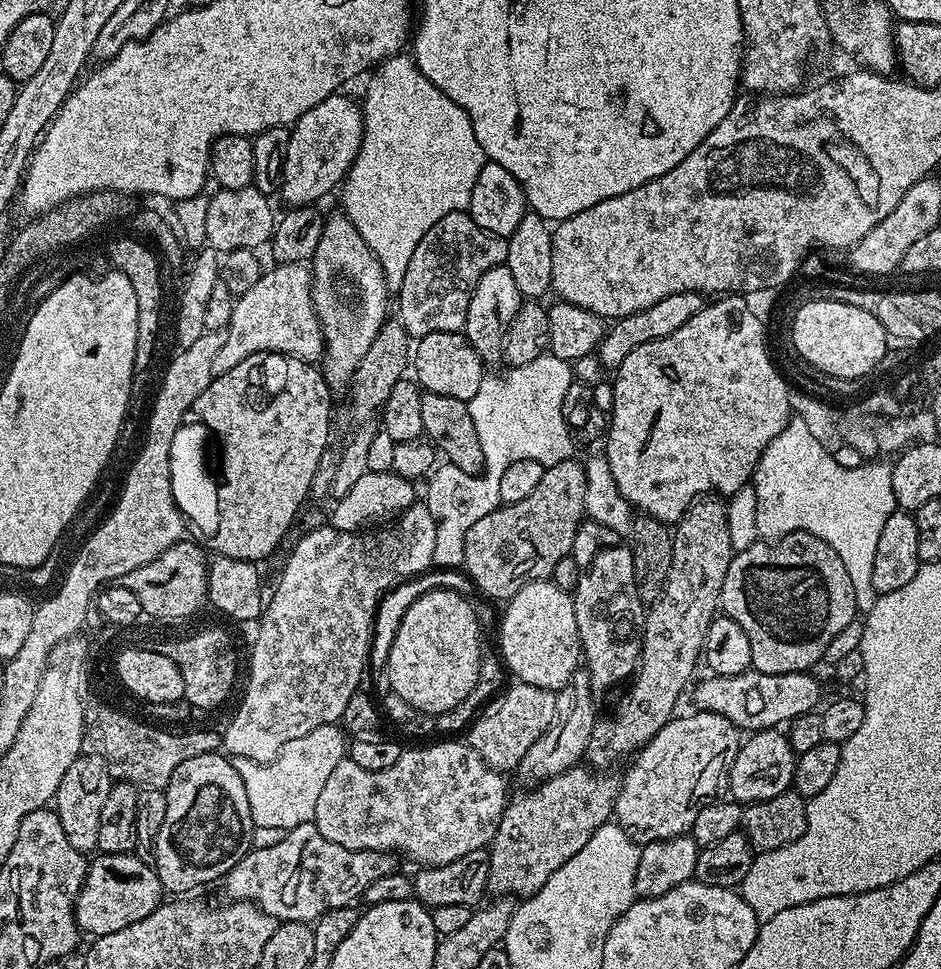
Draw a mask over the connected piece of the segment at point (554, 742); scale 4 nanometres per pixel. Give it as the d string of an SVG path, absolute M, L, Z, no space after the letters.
M578 670L556 693L556 705L554 706L554 722L526 750L526 758L514 769L514 776L524 783L524 786L535 786L541 784L544 780L554 778L566 770L577 767L584 760L584 751L590 742L590 734L594 730L594 722L598 718L596 712L596 700L592 690L592 684L588 680L588 673L584 670Z

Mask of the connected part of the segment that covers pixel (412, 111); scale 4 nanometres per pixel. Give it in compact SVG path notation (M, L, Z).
M404 55L389 56L387 60L383 60L382 63L371 69L370 75L367 77L367 80L369 79L368 85L364 88L364 100L362 99L364 137L360 143L356 160L352 164L352 169L344 177L342 185L342 193L344 192L343 215L348 217L348 221L352 223L354 230L358 230L358 234L362 234L362 242L366 242L366 246L370 246L370 250L378 258L388 283L389 293L392 294L396 294L400 290L410 258L413 257L414 250L417 249L418 242L422 240L422 236L431 227L435 226L436 222L451 212L462 212L468 209L470 206L470 194L474 194L474 182L478 182L478 174L482 174L482 166L486 163L484 151L474 134L474 126L470 122L468 112L462 110L462 106L454 103L434 82L430 82L430 78L426 78L426 74L422 74L422 70L418 70L416 61L411 55Z

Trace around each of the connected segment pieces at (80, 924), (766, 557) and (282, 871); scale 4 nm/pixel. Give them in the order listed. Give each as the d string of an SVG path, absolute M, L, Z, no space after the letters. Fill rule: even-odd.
M105 852L96 858L88 865L88 873L76 899L76 926L81 933L89 932L92 938L114 934L114 930L126 930L126 926L142 922L142 918L160 907L162 889L153 865L142 862L132 852Z
M792 532L789 536L781 536L775 542L757 542L750 545L746 550L735 553L730 562L730 570L726 570L726 578L722 582L720 608L723 615L728 616L734 622L738 622L738 626L742 626L742 630L746 630L746 638L750 638L752 668L762 674L792 674L815 669L815 664L824 660L826 646L830 646L834 634L838 634L838 630L842 630L842 626L846 626L858 616L854 586L850 582L850 574L846 574L846 566L842 566L842 558L838 558L835 550L826 542L822 542L822 538L809 532Z
M315 823L303 824L297 828L287 829L281 836L284 837L282 837L281 840L274 841L269 848L253 847L233 866L232 869L230 869L230 871L228 871L228 875L223 877L222 880L222 885L224 884L225 890L228 891L227 899L229 901L235 902L238 900L246 900L250 904L257 904L263 912L270 914L278 922L293 920L294 922L307 924L319 920L322 914L326 914L330 910L334 910L335 908L347 908L353 902L356 902L356 900L359 901L361 897L363 897L365 890L374 882L378 882L378 878L386 878L386 874L397 871L398 868L398 864L396 864L396 860L398 861L397 853L375 852L374 850L350 850L346 846L338 846L338 842L330 842L330 838L322 838L322 834L316 828Z

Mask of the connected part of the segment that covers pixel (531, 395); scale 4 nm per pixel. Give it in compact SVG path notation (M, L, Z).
M542 354L534 358L534 362L526 362L522 366L511 366L507 371L501 376L485 375L482 386L478 386L478 394L474 394L474 398L467 400L470 418L474 418L474 430L478 430L478 442L482 442L482 458L484 459L482 474L465 473L453 464L444 462L432 470L430 479L427 481L429 484L426 488L424 503L430 510L430 514L434 514L436 523L432 563L439 569L460 568L460 565L456 563L456 556L465 558L467 530L500 506L498 482L502 482L502 474L506 471L506 466L529 460L538 462L546 469L563 460L573 459L572 438L574 442L574 436L566 418L562 418L562 398L566 398L566 390L570 390L572 385L573 365L557 356Z

